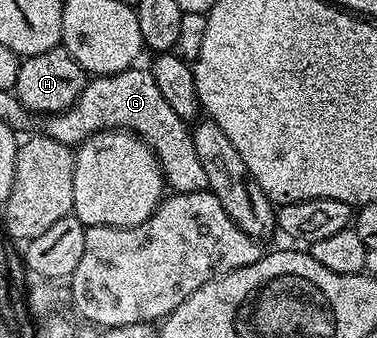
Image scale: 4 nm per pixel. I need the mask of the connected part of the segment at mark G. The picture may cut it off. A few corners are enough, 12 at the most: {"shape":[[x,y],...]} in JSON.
{"shape":[[132,66],[88,79],[42,135],[78,146],[130,130],[172,193],[204,191],[188,121],[153,74]]}

